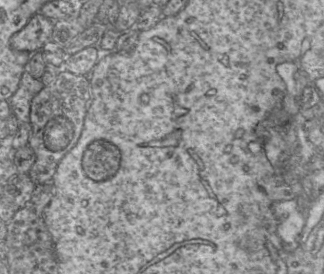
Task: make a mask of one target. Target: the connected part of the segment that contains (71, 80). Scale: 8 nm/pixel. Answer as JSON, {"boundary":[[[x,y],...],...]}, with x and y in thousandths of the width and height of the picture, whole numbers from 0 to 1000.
{"boundary":[[[185,252],[170,292],[114,343],[96,369],[96,496],[86,533],[108,562],[108,591],[86,642],[111,675],[154,672],[188,580],[241,518],[259,456],[281,358],[272,274],[235,274]]]}

